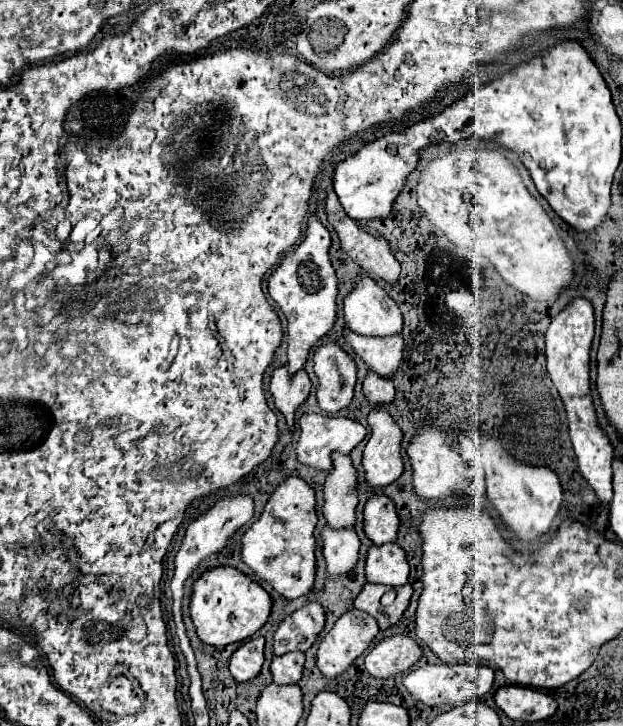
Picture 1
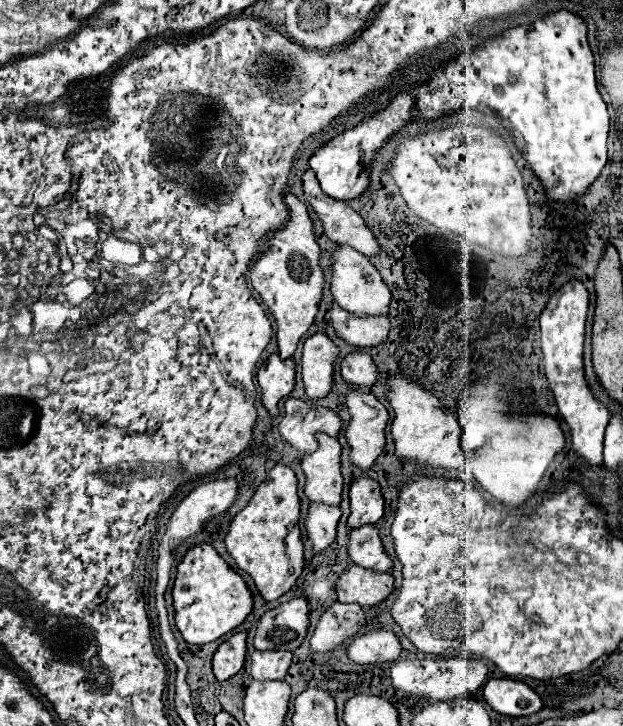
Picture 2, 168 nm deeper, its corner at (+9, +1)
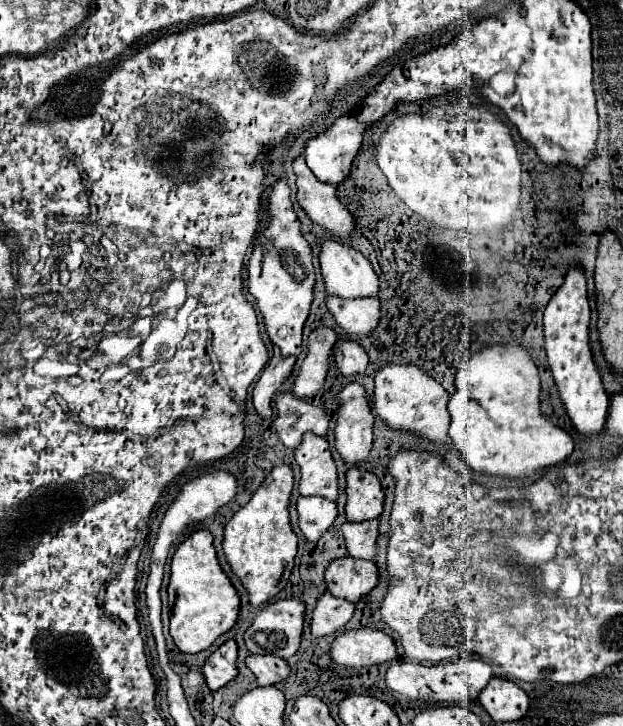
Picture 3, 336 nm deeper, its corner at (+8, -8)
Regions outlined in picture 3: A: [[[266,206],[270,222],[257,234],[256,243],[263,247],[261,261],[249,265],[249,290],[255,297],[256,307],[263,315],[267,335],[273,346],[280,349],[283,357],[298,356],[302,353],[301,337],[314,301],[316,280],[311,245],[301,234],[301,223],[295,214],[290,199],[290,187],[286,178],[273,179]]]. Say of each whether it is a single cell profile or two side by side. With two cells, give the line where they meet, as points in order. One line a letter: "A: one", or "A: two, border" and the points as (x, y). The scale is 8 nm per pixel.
A: one

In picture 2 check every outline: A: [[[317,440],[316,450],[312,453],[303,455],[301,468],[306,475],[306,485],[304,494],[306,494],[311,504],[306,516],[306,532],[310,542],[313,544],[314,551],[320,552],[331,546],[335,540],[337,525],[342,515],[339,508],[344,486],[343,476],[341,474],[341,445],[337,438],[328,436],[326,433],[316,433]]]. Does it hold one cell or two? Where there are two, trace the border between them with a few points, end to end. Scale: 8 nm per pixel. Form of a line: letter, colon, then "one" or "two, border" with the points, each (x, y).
A: two, border (311, 503), (321, 501), (338, 506)

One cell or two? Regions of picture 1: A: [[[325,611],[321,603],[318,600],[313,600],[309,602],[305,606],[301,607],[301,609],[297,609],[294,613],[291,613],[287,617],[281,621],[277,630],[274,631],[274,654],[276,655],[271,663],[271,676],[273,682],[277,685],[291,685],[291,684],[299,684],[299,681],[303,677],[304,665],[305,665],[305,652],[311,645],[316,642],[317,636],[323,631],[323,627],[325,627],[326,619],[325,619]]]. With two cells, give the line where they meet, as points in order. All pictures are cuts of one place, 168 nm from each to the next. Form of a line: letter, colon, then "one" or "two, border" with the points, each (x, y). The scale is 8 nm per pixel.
A: two, border (304, 652), (291, 651), (276, 656)

